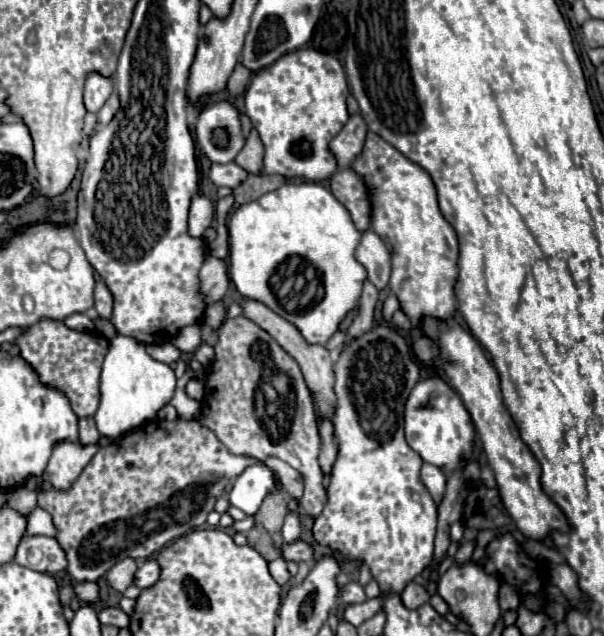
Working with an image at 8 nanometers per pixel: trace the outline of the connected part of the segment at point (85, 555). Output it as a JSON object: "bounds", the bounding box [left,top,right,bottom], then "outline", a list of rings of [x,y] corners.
{"bounds":[39,419,263,581],"outline":[[[153,419],[129,431],[119,441],[99,447],[69,491],[39,493],[39,507],[51,513],[59,529],[57,541],[67,553],[69,575],[77,581],[97,581],[117,561],[125,557],[147,559],[173,539],[205,525],[207,515],[213,511],[215,501],[225,495],[227,485],[253,463],[263,461],[249,459],[249,455],[229,455],[217,435],[197,419]]]}

